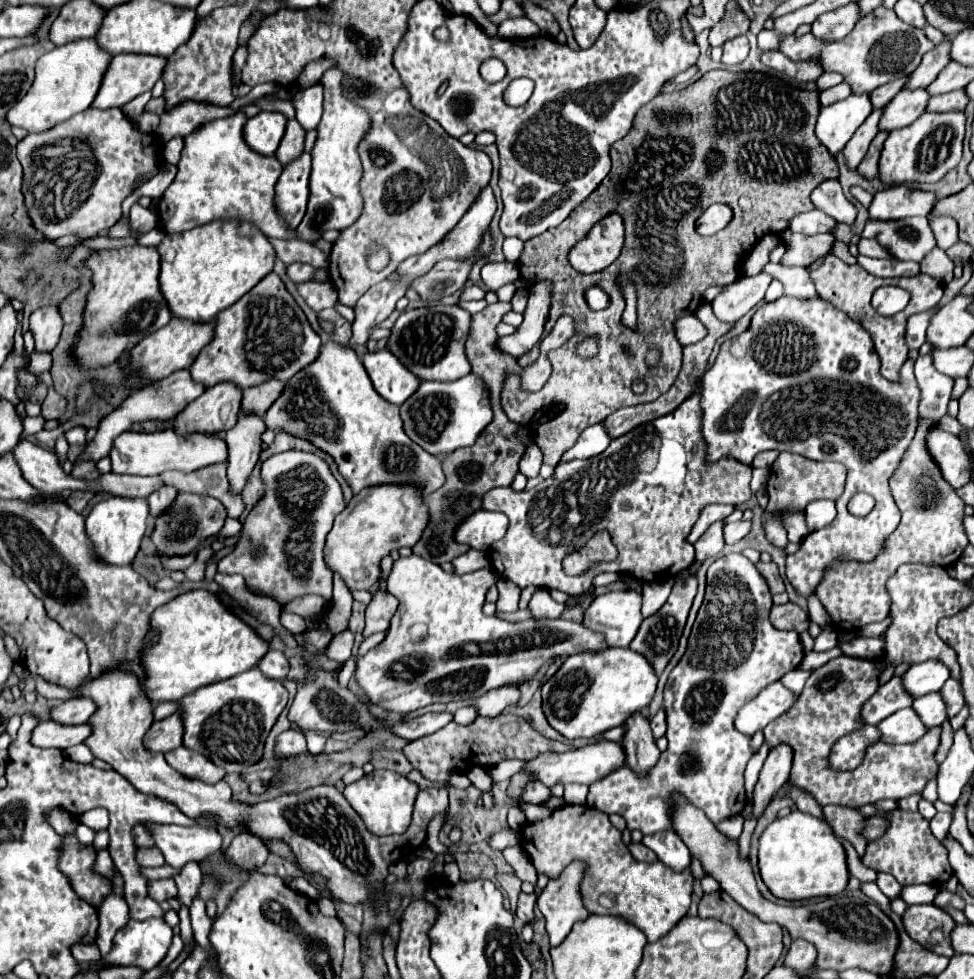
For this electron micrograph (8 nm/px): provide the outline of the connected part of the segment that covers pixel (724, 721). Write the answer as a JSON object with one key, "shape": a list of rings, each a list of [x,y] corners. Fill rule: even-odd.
{"shape":[[[727,556],[723,560],[715,560],[707,570],[707,594],[699,608],[697,620],[693,624],[687,652],[679,660],[679,664],[669,674],[669,680],[663,690],[663,708],[667,716],[667,740],[669,748],[659,756],[659,762],[645,776],[623,766],[621,772],[613,772],[605,776],[597,784],[589,786],[587,806],[597,808],[605,814],[621,814],[627,820],[627,828],[641,830],[643,834],[653,834],[661,830],[671,830],[671,804],[667,800],[673,792],[685,794],[685,798],[701,808],[713,824],[735,816],[745,806],[745,788],[743,788],[743,772],[753,756],[749,746],[749,736],[741,736],[733,726],[733,720],[743,704],[747,704],[753,696],[759,694],[771,682],[777,682],[783,674],[795,670],[803,660],[803,646],[799,642],[797,632],[779,632],[769,622],[771,610],[771,592],[767,588],[765,578],[757,572],[753,562],[743,556]],[[751,618],[755,624],[755,634],[745,630],[745,624],[751,626]]]}

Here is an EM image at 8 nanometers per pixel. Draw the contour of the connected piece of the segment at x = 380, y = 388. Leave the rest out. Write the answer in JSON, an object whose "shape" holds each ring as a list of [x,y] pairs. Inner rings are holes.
{"shape":[[[389,350],[365,354],[363,366],[375,386],[375,390],[391,404],[403,404],[421,384],[421,380],[409,372],[397,356]]]}

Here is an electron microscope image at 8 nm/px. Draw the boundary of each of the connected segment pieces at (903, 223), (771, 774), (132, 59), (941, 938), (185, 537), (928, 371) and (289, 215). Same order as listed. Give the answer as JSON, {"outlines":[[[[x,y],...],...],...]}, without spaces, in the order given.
{"outlines":[[[[903,218],[903,220],[873,220],[865,222],[861,238],[873,238],[897,260],[921,262],[923,256],[935,248],[933,232],[927,218]]],[[[777,746],[769,752],[763,770],[759,774],[759,780],[753,790],[753,816],[761,818],[771,798],[777,794],[777,790],[789,780],[791,772],[791,758],[789,746]]],[[[121,54],[113,56],[93,108],[119,108],[135,96],[151,90],[163,76],[167,58]]],[[[933,904],[909,906],[903,916],[905,932],[919,942],[921,946],[937,952],[941,956],[951,958],[955,952],[951,948],[951,930],[955,928],[955,920]]],[[[177,492],[175,502],[155,518],[155,528],[149,534],[149,540],[153,542],[159,556],[187,556],[197,552],[203,540],[217,536],[227,520],[225,506],[211,496],[191,494],[191,492]]],[[[931,354],[917,358],[915,376],[921,388],[919,416],[939,422],[947,414],[947,402],[951,400],[953,378],[935,370]]],[[[303,152],[299,158],[289,162],[275,186],[275,204],[289,228],[297,228],[305,216],[309,200],[309,174],[311,174],[311,154]]]]}

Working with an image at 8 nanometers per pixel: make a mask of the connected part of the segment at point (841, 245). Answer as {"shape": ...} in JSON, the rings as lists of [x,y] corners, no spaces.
{"shape":[[[835,242],[835,246],[833,246],[833,254],[837,256],[837,258],[841,258],[845,264],[855,264],[857,260],[849,254],[849,248],[847,248],[847,244],[845,242]]]}

